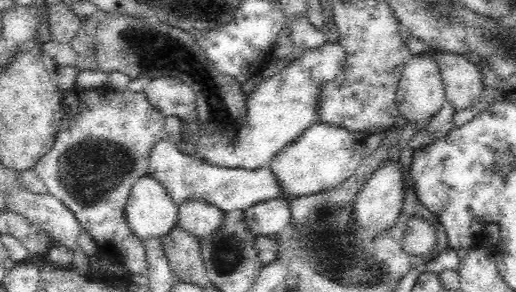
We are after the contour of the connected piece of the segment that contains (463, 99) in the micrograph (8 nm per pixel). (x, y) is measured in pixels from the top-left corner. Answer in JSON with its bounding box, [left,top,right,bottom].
[425,49,485,109]

